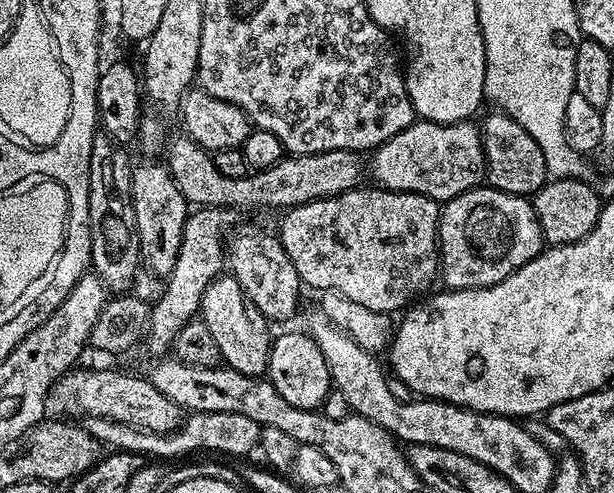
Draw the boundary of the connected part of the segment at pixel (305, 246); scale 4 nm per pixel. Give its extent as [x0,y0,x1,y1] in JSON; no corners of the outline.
[278,187,441,314]

